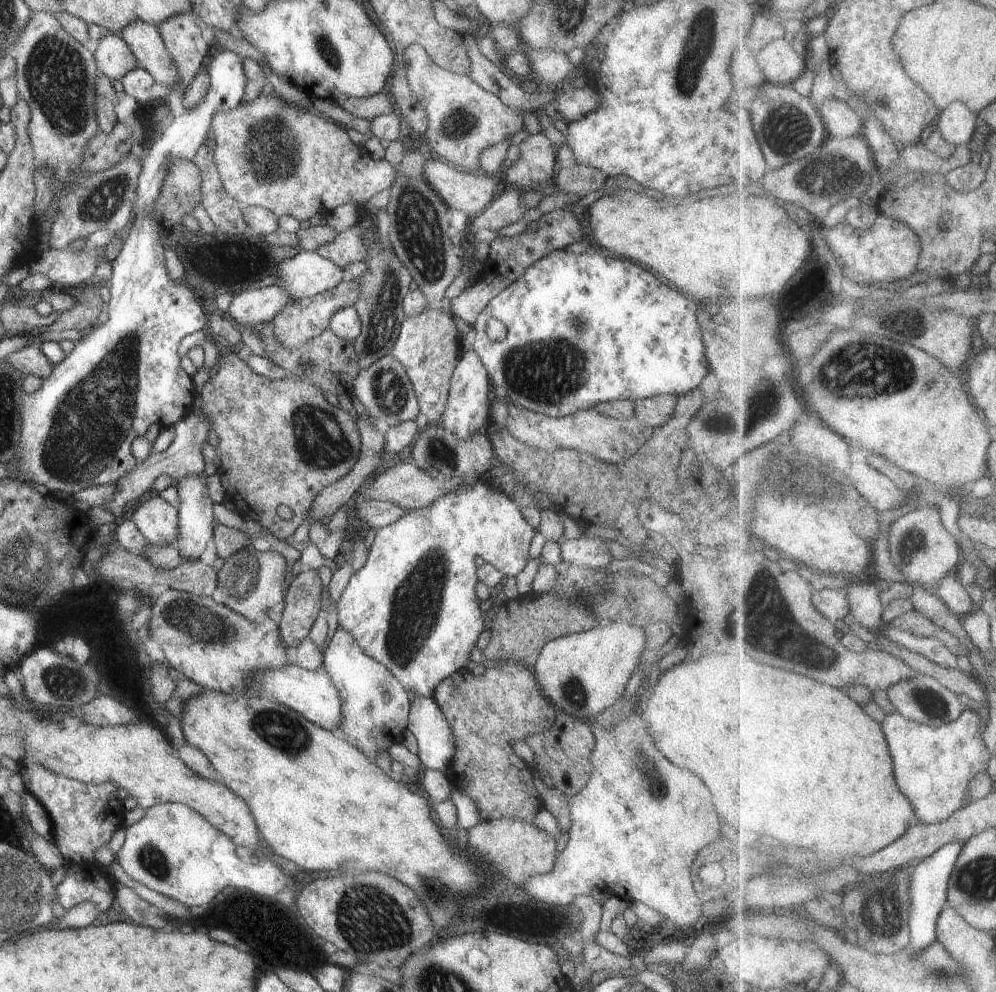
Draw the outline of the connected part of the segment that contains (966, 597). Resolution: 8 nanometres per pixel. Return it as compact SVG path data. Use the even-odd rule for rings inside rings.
M948 574L942 582L938 582L938 595L947 608L960 619L979 610L980 605L972 600L971 591L964 586L961 578Z

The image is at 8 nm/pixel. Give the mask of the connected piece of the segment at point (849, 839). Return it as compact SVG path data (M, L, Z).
M721 647L715 654L710 654L694 660L687 658L680 664L665 670L656 686L648 692L652 694L646 702L646 710L642 718L648 722L650 734L658 746L658 750L676 766L694 772L712 793L716 812L722 822L726 822L726 831L732 828L748 828L760 834L772 834L774 838L792 844L812 848L816 852L840 854L840 856L872 856L886 846L890 846L902 838L918 819L915 804L898 786L896 778L895 756L888 742L887 732L883 724L874 720L852 695L841 688L820 682L805 674L800 674L782 667L770 666L756 660L750 654L732 651Z

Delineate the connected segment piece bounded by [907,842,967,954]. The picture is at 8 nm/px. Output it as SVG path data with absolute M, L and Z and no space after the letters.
M953 842L935 852L931 857L914 865L911 914L912 944L907 948L912 954L924 952L928 946L932 946L936 940L939 940L939 921L949 909L950 878L954 874L954 868L960 860L960 854L962 854L966 843Z

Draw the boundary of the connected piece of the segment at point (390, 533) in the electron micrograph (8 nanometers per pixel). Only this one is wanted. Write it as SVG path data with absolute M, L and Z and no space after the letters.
M472 479L468 484L464 484L464 488L456 488L456 492L448 492L446 496L438 498L438 500L430 504L430 506L407 511L406 514L401 516L394 524L383 526L376 532L374 542L372 542L370 546L366 564L364 564L358 572L353 571L349 574L351 578L348 582L348 586L344 588L344 592L342 592L340 600L338 600L338 604L335 604L338 609L338 626L352 634L354 640L356 640L358 646L362 648L366 656L377 660L380 664L388 668L394 675L394 678L404 686L409 694L418 694L418 696L426 698L432 697L436 686L445 678L454 675L455 672L466 669L466 664L471 661L471 652L478 642L478 636L486 630L484 614L480 609L482 600L477 596L476 590L476 584L478 584L478 576L476 576L478 570L476 567L476 557L481 556L486 562L497 567L498 570L508 577L515 577L517 574L520 574L531 559L529 554L530 544L537 530L528 524L520 512L520 509L521 508L511 497L504 494L504 492L494 489L484 480Z

